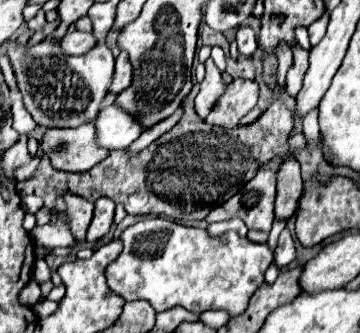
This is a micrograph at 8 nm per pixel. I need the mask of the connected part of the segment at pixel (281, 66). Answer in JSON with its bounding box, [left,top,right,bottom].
[276,44,292,84]

